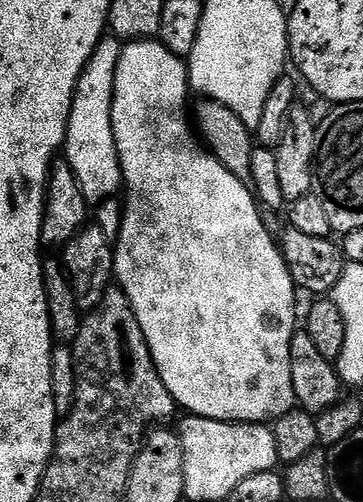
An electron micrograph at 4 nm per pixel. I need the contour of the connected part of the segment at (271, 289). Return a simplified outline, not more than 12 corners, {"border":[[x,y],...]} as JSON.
{"border":[[120,49],[114,280],[185,413],[297,407],[298,289],[190,123]]}

